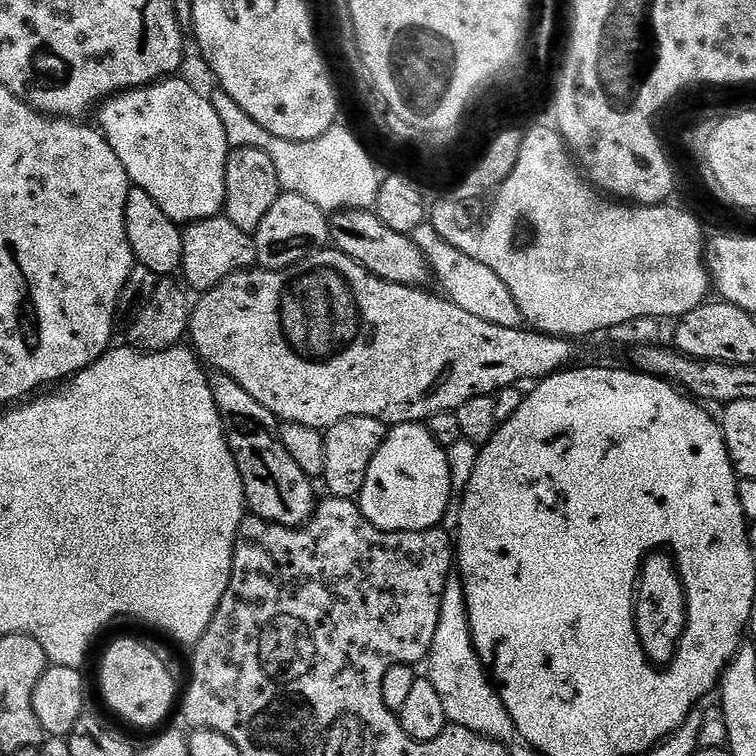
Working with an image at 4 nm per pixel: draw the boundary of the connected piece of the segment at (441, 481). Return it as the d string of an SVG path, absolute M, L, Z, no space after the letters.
M423 423L415 424L397 424L387 429L384 441L380 443L380 449L374 454L372 461L368 466L369 475L366 481L366 490L361 492L358 497L360 513L370 521L374 527L379 528L381 532L425 532L428 528L437 527L441 523L440 519L448 512L448 503L452 500L452 468L448 465L448 456L444 453L444 448L424 429Z

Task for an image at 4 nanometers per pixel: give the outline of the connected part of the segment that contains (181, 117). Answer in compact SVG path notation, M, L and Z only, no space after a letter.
M161 78L138 88L121 90L107 97L99 108L99 131L104 133L118 162L122 162L129 181L150 194L172 221L184 226L184 223L211 220L221 215L222 204L218 200L221 165L226 165L229 145L209 97L199 97L186 81L179 78Z

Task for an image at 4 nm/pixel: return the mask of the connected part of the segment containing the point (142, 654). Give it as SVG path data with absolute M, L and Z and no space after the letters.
M116 640L104 652L104 661L100 664L100 692L104 700L125 720L136 728L159 729L164 719L172 712L172 703L177 703L176 680L164 660L152 648L147 648L140 640Z

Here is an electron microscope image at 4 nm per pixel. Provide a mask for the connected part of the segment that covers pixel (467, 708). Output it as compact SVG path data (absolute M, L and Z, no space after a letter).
M451 597L445 608L441 609L440 627L441 631L434 634L432 651L426 657L426 676L432 681L434 690L438 690L438 698L442 698L442 710L446 710L449 721L457 728L491 734L505 746L517 743L518 733L514 722L472 642L467 603L461 602L459 597Z

